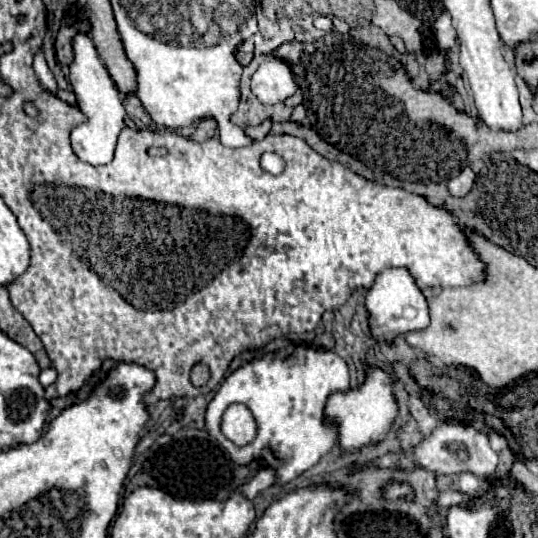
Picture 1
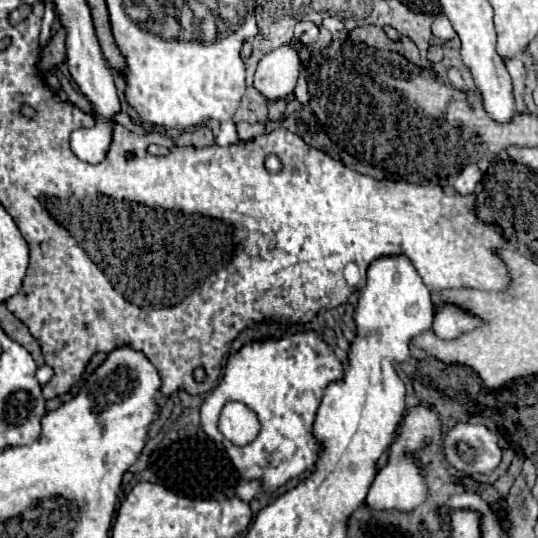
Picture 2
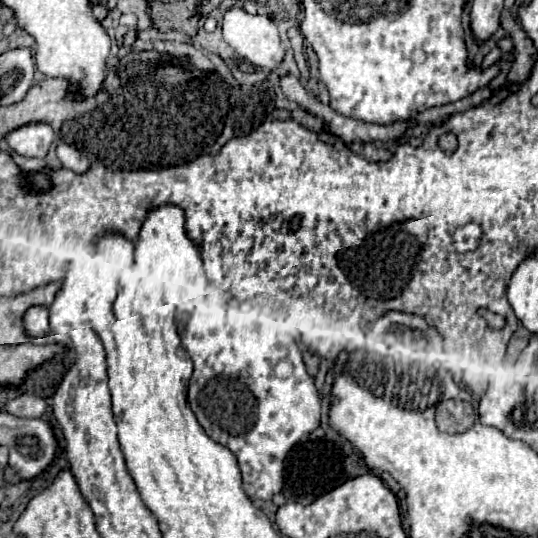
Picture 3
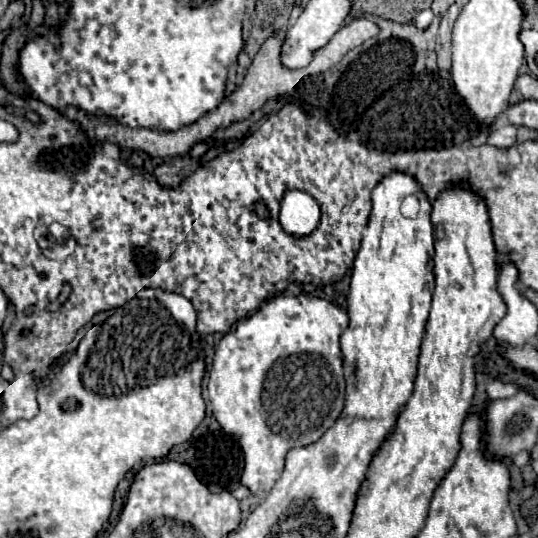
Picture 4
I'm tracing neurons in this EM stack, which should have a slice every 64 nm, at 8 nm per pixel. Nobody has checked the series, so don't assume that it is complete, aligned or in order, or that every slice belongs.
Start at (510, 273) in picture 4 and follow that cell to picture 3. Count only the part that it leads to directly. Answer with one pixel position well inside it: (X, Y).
(36, 318)

